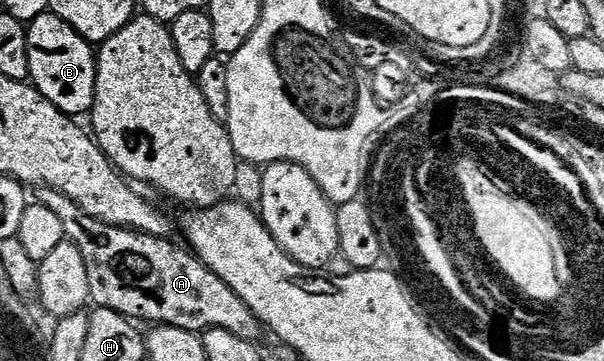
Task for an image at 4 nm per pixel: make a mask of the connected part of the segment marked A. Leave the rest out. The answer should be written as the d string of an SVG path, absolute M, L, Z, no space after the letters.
M49 187L39 188L38 202L62 220L67 242L78 245L82 261L86 261L86 281L90 281L88 298L95 306L109 307L133 321L149 319L152 325L197 333L226 329L234 337L259 340L262 324L250 305L191 250L175 247L171 238L159 239L103 223L70 201L70 197Z

